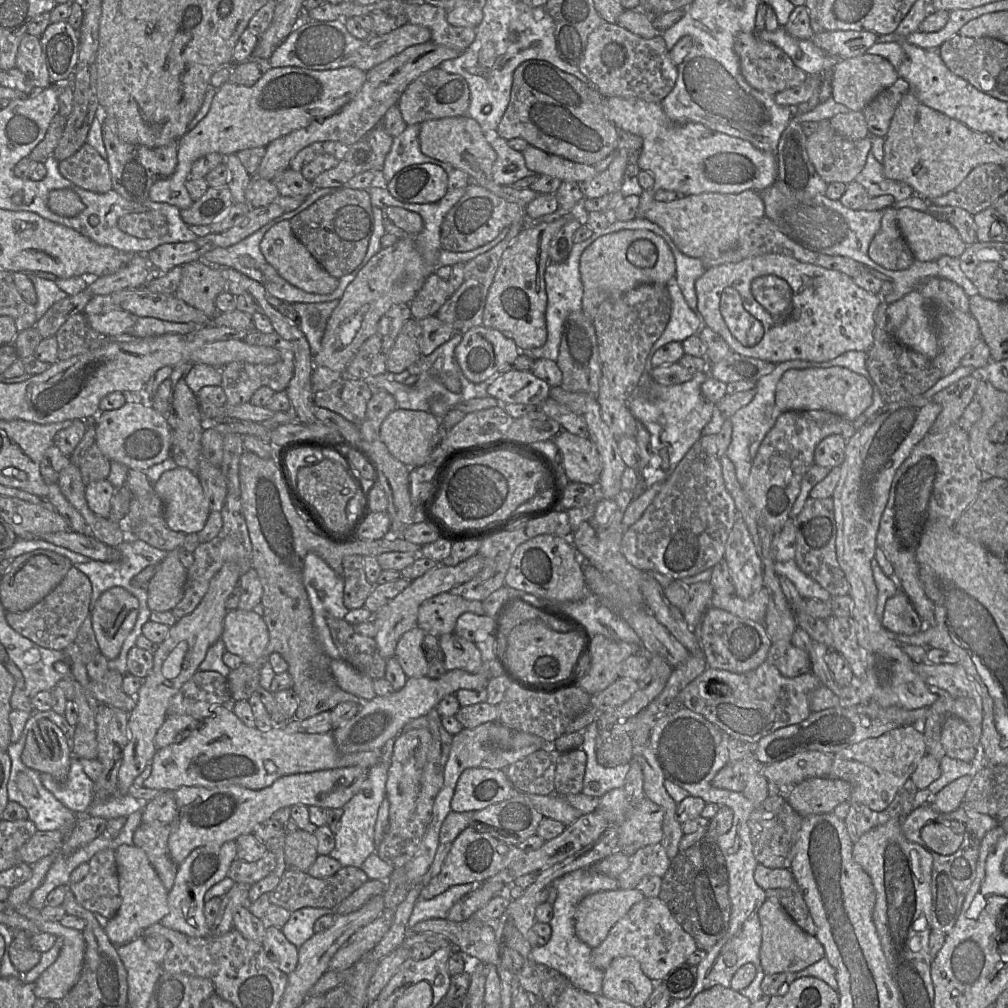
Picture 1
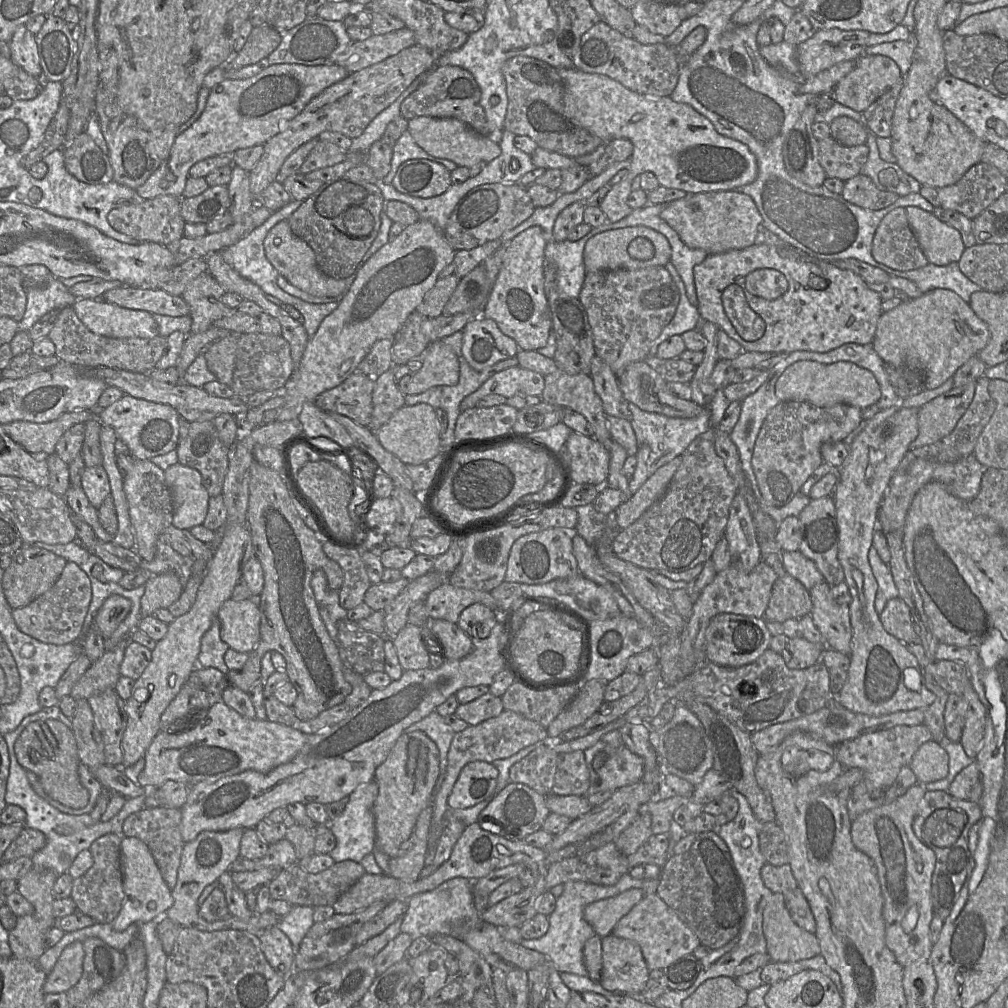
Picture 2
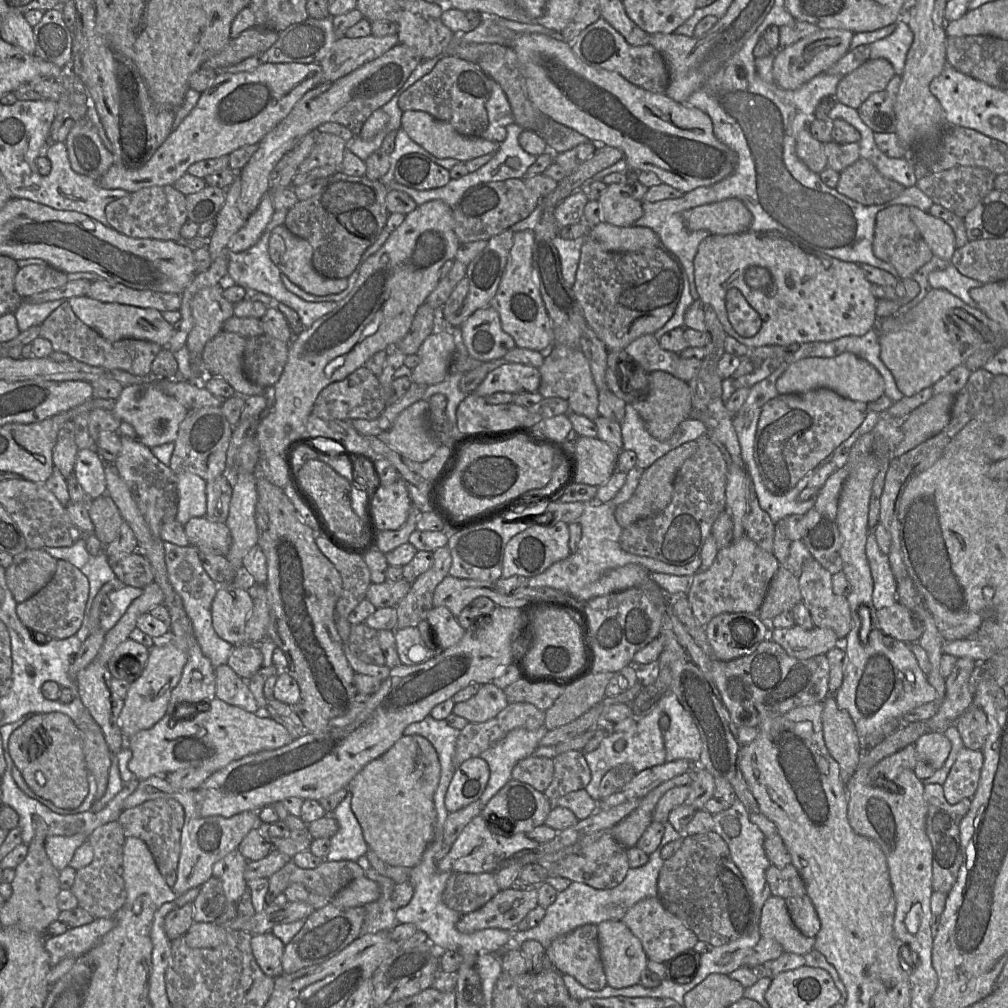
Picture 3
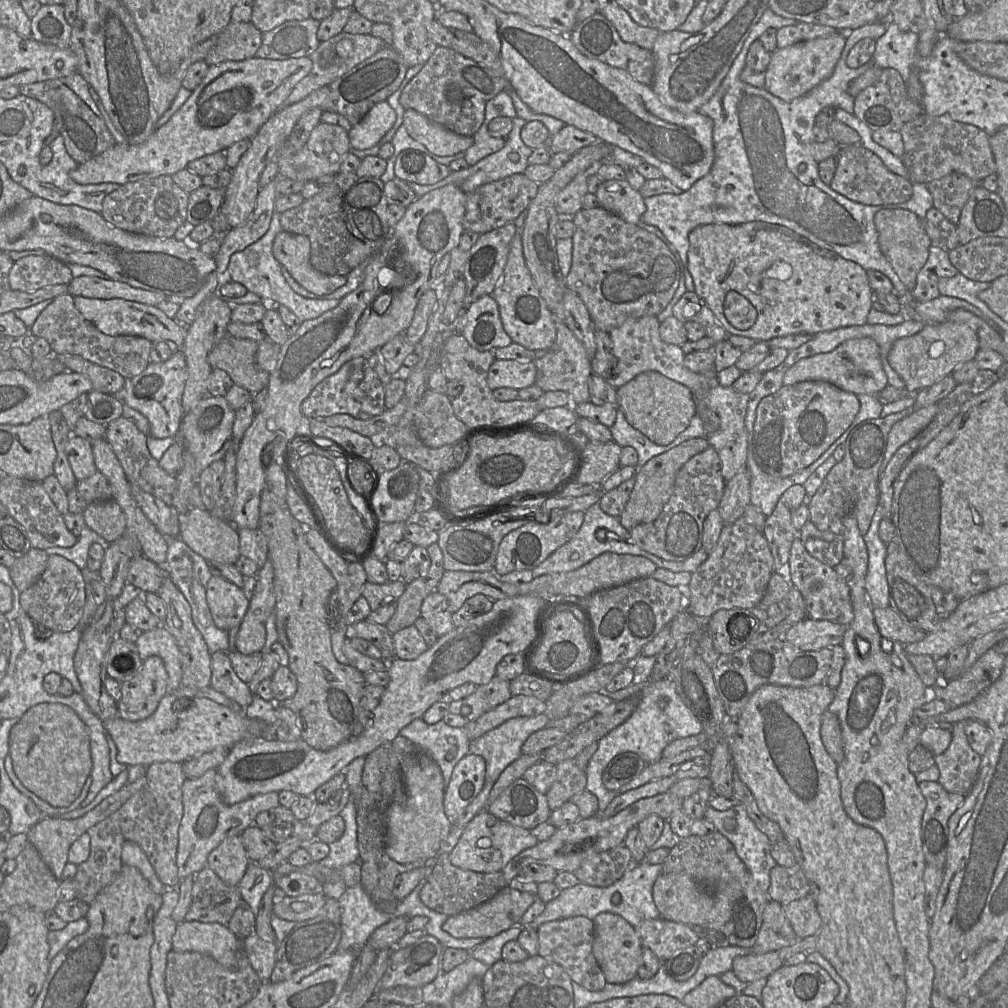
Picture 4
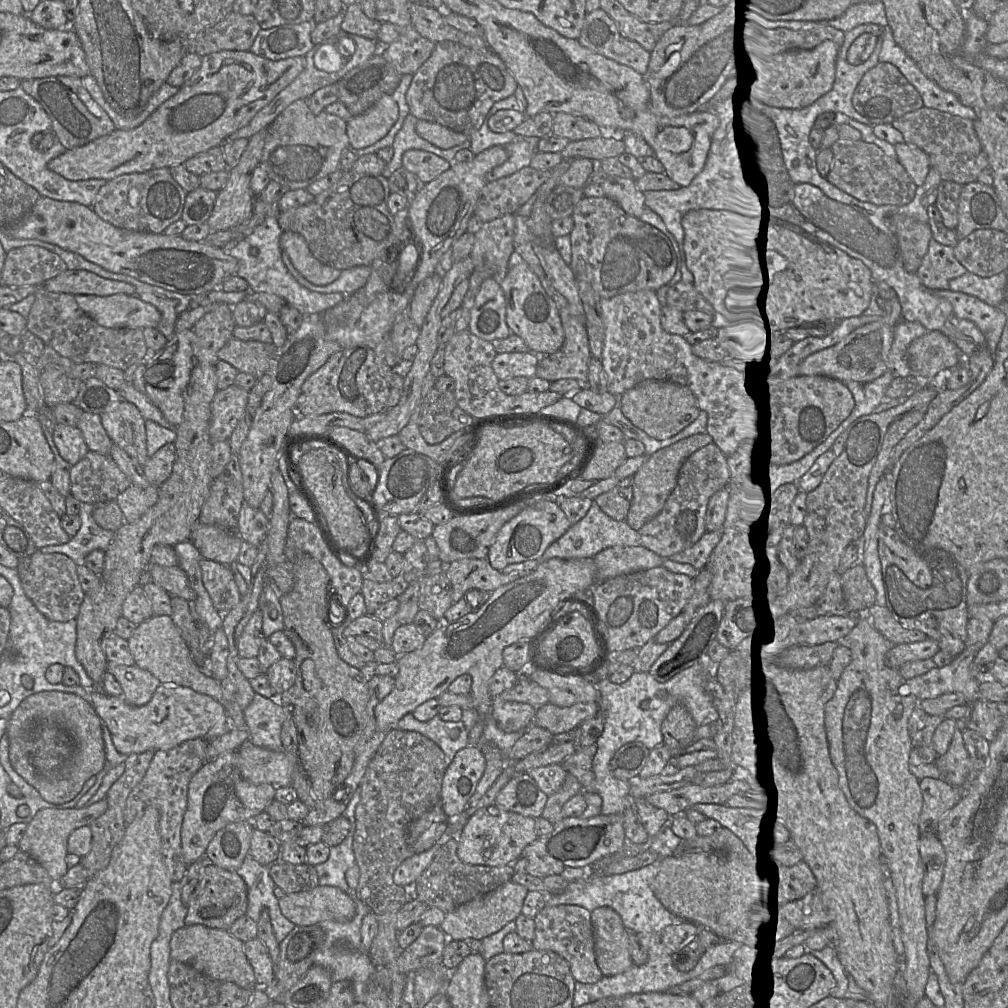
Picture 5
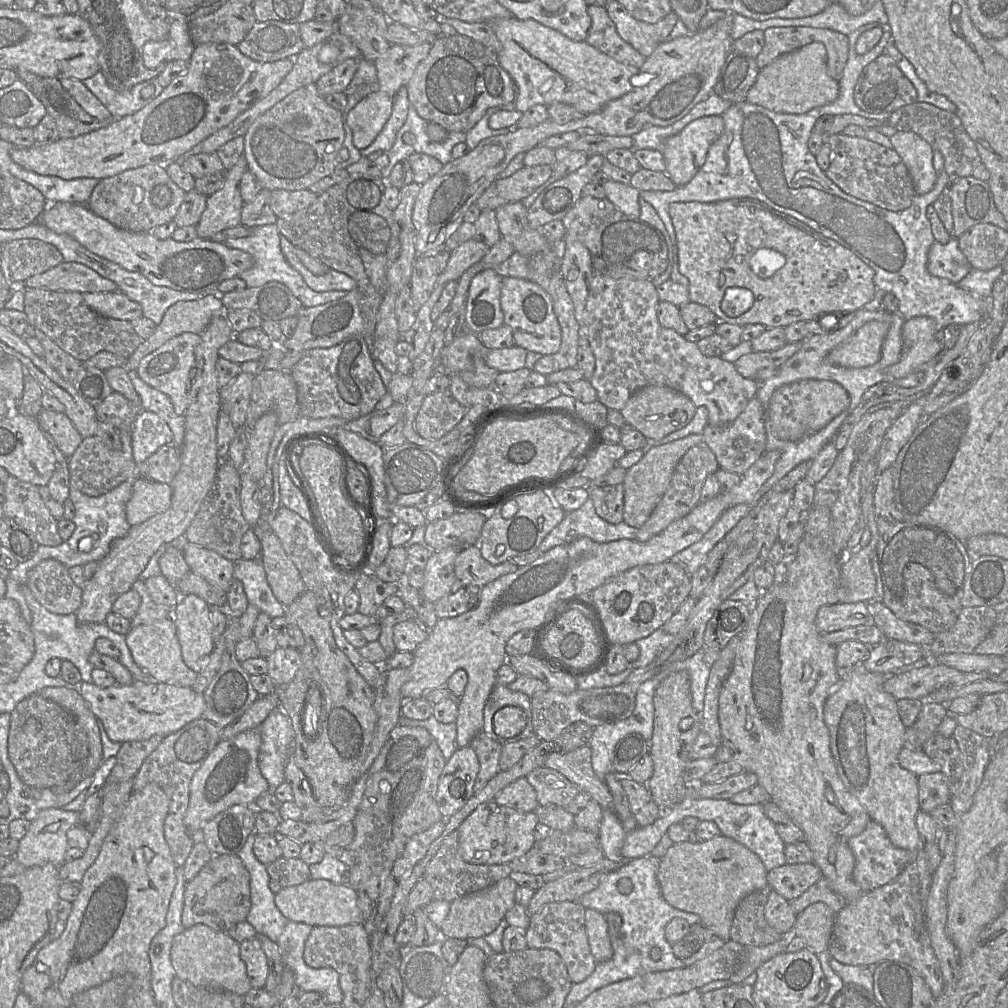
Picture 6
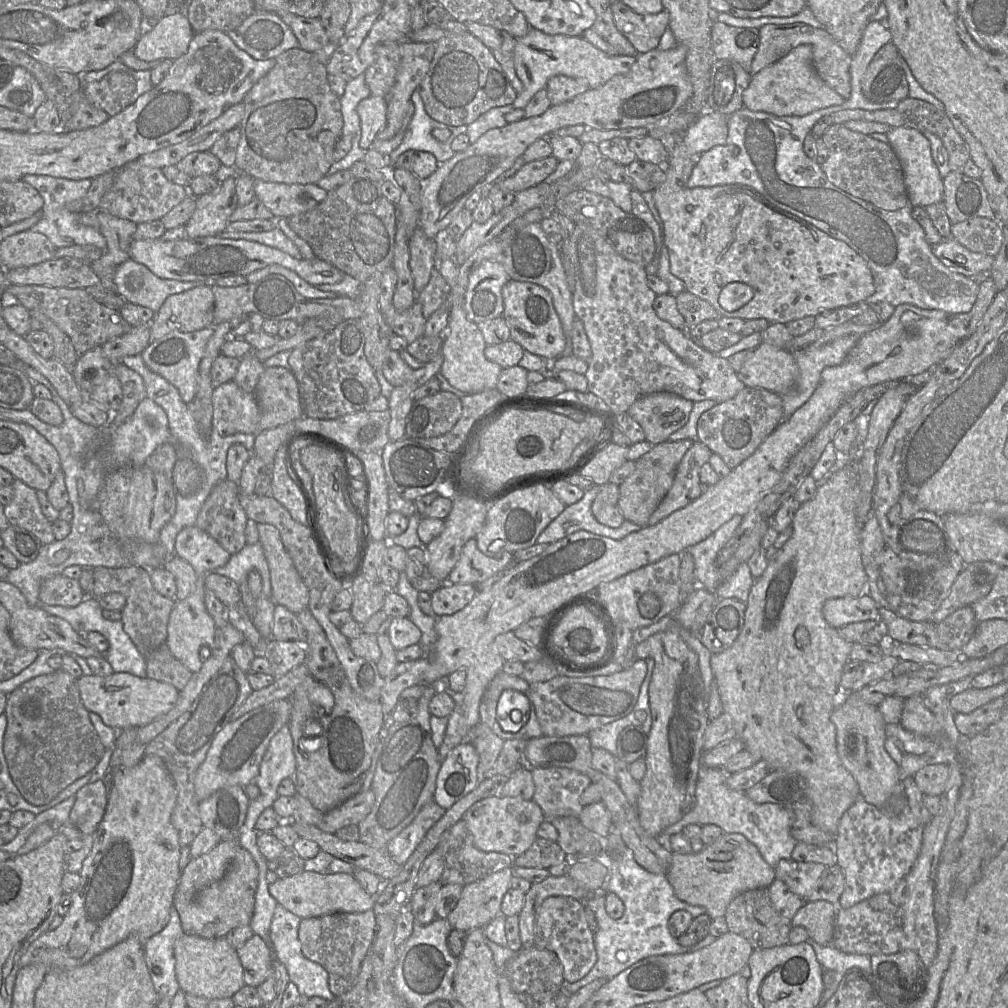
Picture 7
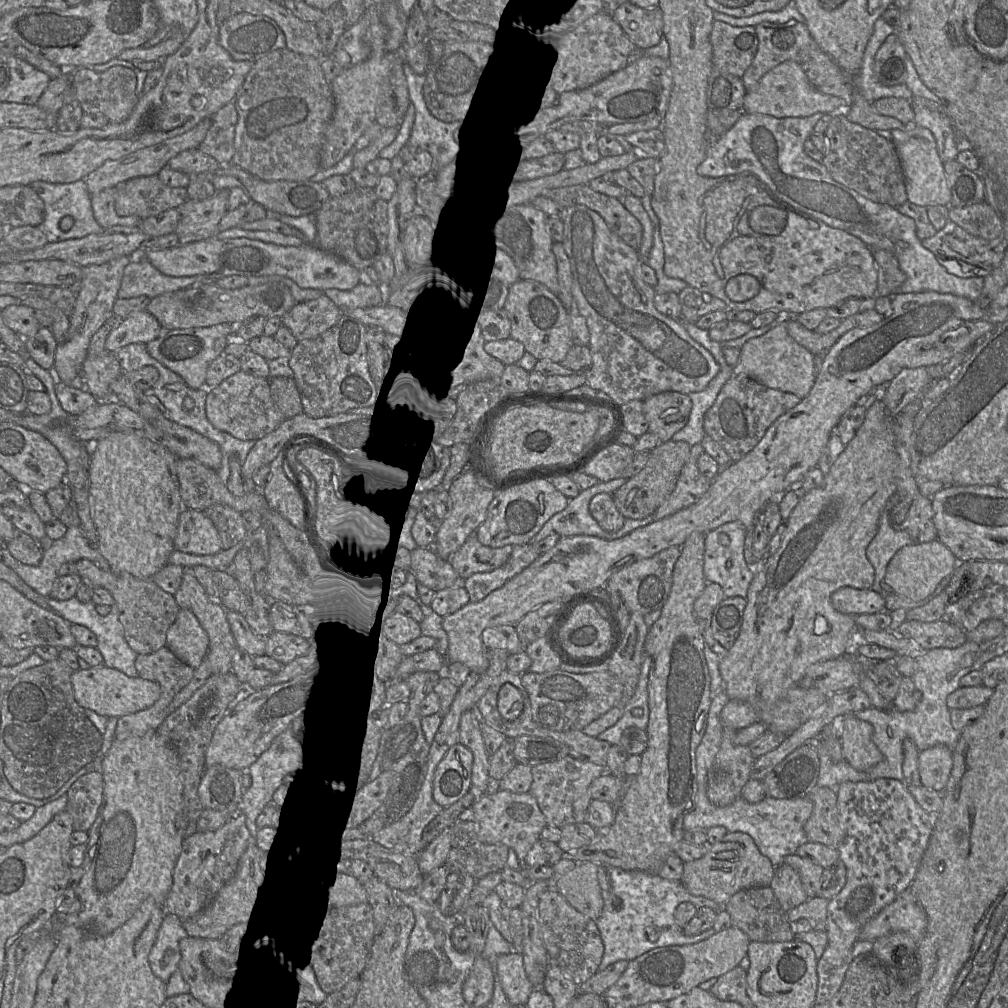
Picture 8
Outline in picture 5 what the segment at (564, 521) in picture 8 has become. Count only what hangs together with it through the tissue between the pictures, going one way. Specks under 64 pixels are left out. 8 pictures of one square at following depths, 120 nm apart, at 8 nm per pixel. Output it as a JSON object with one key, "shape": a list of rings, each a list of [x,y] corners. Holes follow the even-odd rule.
{"shape":[[[597,503],[589,508],[587,514],[577,523],[572,524],[569,529],[556,541],[554,541],[542,554],[539,565],[550,558],[561,559],[581,559],[593,558],[602,550],[614,546],[639,546],[641,545],[640,536],[626,522],[617,521],[604,513]]]}

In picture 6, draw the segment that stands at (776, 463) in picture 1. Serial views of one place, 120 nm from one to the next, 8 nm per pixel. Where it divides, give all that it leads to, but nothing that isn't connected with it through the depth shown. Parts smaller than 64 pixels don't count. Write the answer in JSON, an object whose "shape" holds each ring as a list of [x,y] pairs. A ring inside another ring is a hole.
{"shape":[[[803,379],[777,388],[769,400],[766,416],[778,438],[797,442],[824,428],[849,405],[849,395],[840,384],[828,380]]]}

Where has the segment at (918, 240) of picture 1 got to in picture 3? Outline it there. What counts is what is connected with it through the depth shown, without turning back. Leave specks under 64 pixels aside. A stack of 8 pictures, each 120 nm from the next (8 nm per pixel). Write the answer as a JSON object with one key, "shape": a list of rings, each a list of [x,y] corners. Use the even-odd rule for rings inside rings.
{"shape":[[[910,206],[910,218],[920,231],[933,255],[950,261],[955,247],[955,235],[952,228],[943,220]]]}

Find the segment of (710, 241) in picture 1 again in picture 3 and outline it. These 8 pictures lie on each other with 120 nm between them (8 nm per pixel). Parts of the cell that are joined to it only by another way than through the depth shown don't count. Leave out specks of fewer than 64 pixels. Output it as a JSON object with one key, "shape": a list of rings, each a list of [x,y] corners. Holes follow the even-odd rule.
{"shape":[[[729,198],[685,210],[682,219],[690,231],[706,230],[713,235],[729,235],[749,230],[752,214],[742,201]]]}

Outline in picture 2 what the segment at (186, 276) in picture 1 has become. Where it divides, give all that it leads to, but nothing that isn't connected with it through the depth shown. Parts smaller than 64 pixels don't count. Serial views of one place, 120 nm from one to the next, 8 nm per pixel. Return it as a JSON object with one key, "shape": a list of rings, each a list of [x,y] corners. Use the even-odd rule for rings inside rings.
{"shape":[[[207,271],[193,279],[182,293],[192,319],[191,332],[200,333],[231,312],[221,301],[225,290]]]}

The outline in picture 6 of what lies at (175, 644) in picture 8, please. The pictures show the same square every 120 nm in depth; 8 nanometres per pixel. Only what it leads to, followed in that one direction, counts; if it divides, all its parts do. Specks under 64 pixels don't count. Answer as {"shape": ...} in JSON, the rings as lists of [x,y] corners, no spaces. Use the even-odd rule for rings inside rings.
{"shape":[[[194,594],[181,596],[173,609],[173,620],[183,661],[200,674],[208,665],[215,647],[211,607]]]}

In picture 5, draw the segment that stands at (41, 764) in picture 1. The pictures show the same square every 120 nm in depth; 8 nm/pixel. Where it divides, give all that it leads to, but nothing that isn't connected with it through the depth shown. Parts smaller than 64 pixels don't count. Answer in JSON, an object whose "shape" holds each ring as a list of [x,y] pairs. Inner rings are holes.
{"shape":[[[54,690],[28,696],[13,712],[7,724],[9,758],[13,769],[34,787],[45,801],[63,804],[72,800],[80,792],[84,783],[92,776],[96,776],[105,764],[105,745],[100,721],[93,706],[74,693]],[[40,721],[56,723],[74,743],[74,750],[69,760],[50,774],[38,773],[31,763],[32,734],[29,729]]]}

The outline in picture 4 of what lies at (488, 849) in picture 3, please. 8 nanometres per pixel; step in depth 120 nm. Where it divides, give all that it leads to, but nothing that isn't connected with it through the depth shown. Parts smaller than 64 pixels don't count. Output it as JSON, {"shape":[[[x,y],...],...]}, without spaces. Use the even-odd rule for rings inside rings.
{"shape":[[[482,810],[464,827],[462,835],[449,854],[449,860],[452,865],[463,870],[493,873],[501,871],[512,858],[537,843],[529,830],[502,821],[487,810]]]}

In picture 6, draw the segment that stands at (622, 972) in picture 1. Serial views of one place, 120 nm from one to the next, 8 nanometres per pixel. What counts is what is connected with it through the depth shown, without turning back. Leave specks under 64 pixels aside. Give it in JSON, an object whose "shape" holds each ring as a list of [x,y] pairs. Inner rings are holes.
{"shape":[[[587,908],[585,911],[585,924],[590,950],[596,962],[610,960],[613,956],[613,948],[604,914]]]}

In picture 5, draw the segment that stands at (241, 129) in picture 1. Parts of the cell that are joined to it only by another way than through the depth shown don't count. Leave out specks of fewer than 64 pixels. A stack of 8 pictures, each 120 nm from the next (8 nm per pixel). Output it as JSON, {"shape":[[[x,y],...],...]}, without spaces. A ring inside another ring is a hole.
{"shape":[[[224,50],[202,57],[200,68],[178,92],[145,121],[130,130],[115,129],[84,146],[51,159],[47,167],[71,181],[109,181],[123,174],[142,173],[183,164],[189,158],[221,146],[229,135],[246,126],[262,108],[304,69],[304,56],[278,61],[250,51]]]}

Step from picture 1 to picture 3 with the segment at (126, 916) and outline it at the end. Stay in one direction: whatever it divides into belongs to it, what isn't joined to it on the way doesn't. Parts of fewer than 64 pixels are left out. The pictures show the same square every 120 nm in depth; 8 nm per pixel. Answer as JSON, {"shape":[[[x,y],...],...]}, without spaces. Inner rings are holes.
{"shape":[[[127,837],[123,847],[123,879],[125,883],[126,900],[124,905],[132,908],[133,912],[138,914],[141,912],[141,899],[137,899],[143,895],[151,898],[152,903],[158,909],[165,902],[173,902],[176,894],[172,887],[169,887],[164,878],[160,874],[155,860],[147,847],[146,843],[136,837]]]}

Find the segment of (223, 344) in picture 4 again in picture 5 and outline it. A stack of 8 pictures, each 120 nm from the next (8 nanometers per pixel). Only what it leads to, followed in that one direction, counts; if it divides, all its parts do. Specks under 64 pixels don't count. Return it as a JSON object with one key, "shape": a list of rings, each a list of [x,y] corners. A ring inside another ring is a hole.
{"shape":[[[232,337],[218,351],[217,357],[231,364],[238,372],[248,373],[258,380],[269,371],[272,349],[272,344]]]}

